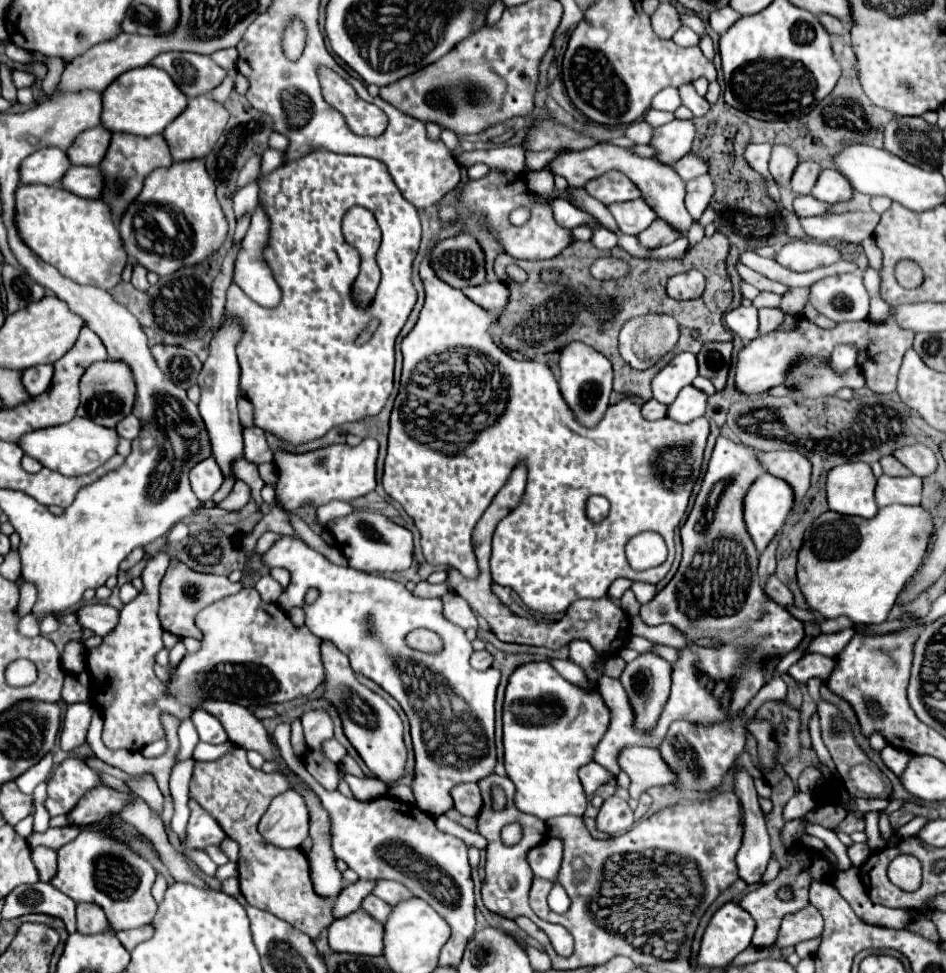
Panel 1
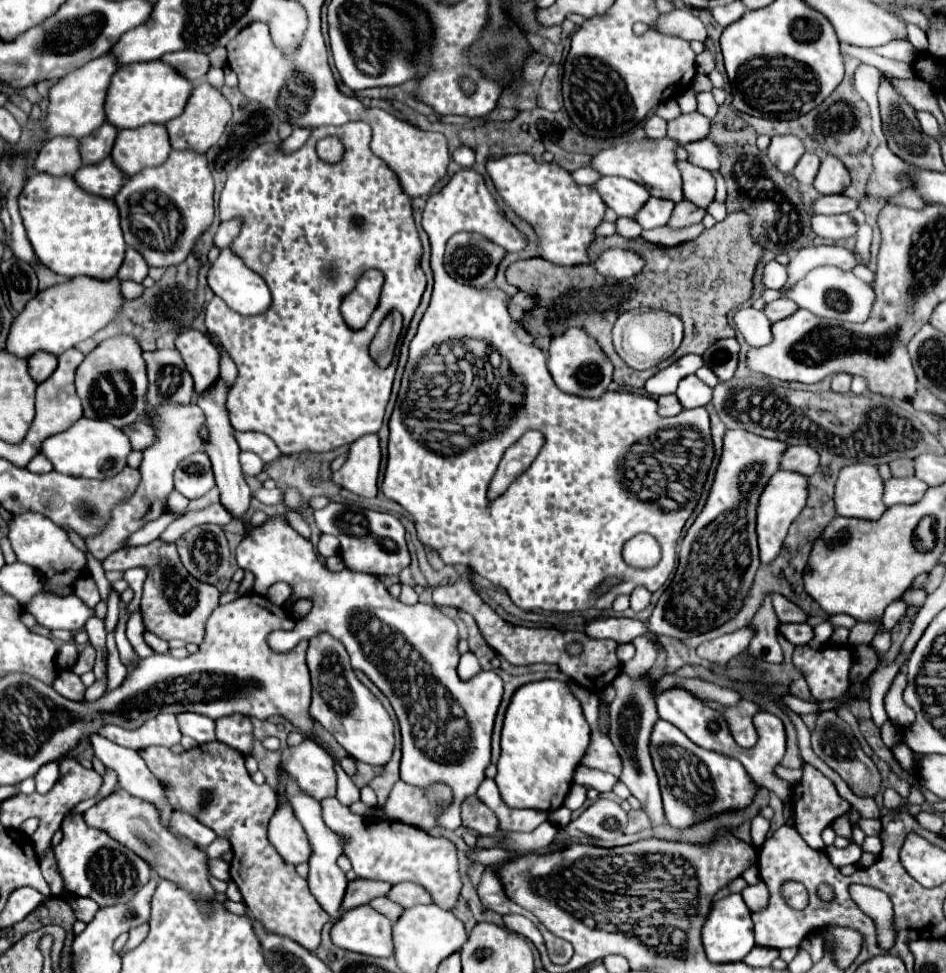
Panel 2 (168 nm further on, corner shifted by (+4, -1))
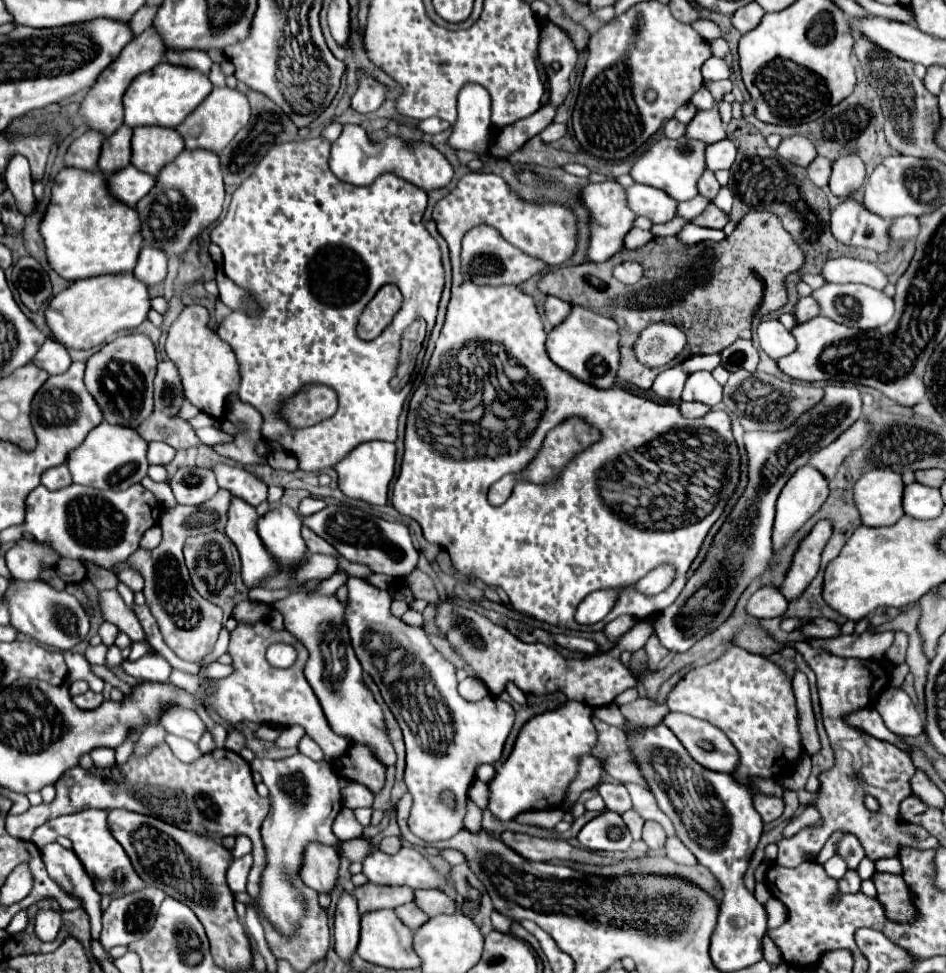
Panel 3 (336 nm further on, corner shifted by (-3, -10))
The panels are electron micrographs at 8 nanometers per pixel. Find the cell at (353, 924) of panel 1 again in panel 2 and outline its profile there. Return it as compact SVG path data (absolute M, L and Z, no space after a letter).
M370 905L354 907L334 923L332 943L346 951L372 957L392 955L392 921L374 911Z

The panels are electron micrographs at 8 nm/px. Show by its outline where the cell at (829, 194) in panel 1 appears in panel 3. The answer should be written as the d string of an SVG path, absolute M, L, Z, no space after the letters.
M843 156L833 162L833 174L829 180L829 188L839 198L849 198L857 192L865 180L865 164L859 156Z

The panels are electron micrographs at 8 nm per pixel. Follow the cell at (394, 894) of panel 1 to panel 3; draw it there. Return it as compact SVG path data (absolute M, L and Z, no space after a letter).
M435 888L417 890L415 892L415 902L431 918L437 916L437 914L453 914L457 910L457 902L453 898L449 898L445 892L435 890Z

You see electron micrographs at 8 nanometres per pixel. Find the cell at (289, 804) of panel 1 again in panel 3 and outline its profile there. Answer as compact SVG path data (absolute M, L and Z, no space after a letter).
M309 844L305 848L301 880L317 894L331 894L339 876L339 854L331 846Z

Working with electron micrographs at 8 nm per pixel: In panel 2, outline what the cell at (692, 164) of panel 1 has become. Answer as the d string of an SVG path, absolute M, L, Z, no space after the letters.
M700 139L700 141L688 143L686 151L688 151L688 161L692 165L708 169L708 171L718 171L718 167L720 167L720 151L712 141Z

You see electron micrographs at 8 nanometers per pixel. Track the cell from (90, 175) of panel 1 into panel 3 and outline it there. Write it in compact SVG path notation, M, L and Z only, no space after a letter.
M127 166L121 172L109 176L109 184L109 190L115 198L123 200L129 206L135 206L155 186L155 176Z

